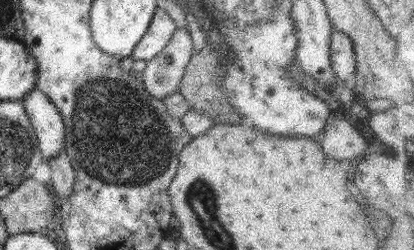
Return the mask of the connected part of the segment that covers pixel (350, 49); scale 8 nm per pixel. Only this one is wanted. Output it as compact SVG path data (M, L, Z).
M333 30L331 36L331 66L339 80L353 79L356 71L355 47L353 42L339 30Z

